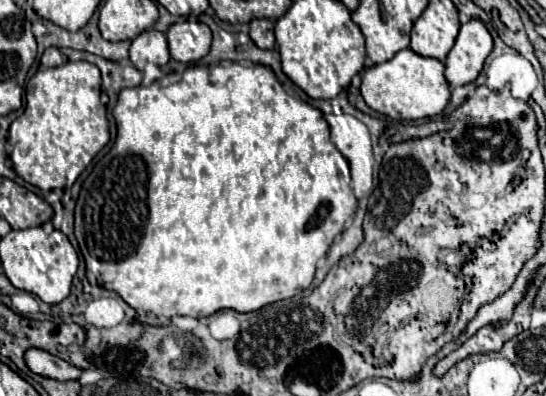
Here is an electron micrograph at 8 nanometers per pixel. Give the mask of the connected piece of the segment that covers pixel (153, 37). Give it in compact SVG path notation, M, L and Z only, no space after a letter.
M145 30L143 34L139 34L131 42L129 60L141 72L147 62L153 62L157 66L165 66L169 62L169 48L167 48L165 36L157 30Z

